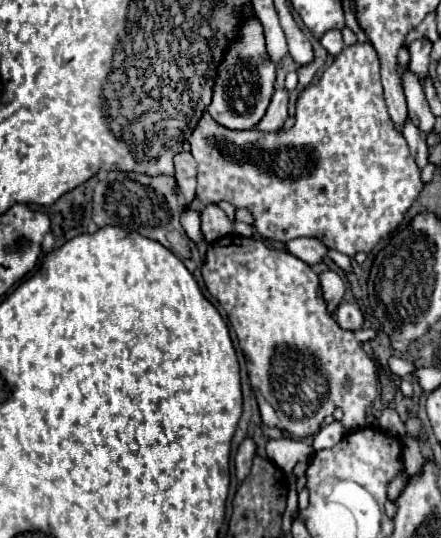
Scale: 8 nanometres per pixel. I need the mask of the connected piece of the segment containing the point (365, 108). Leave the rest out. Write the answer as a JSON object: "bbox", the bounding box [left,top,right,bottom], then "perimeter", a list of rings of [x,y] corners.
{"bbox":[190,41,424,257],"perimeter":[[[356,41],[354,45],[346,45],[342,49],[342,53],[324,69],[322,77],[312,83],[310,87],[304,89],[304,93],[300,95],[298,103],[296,103],[296,123],[292,125],[292,129],[282,131],[282,133],[262,133],[256,129],[248,129],[248,131],[232,131],[226,129],[222,125],[218,125],[208,113],[202,117],[202,123],[198,123],[198,127],[194,129],[194,135],[190,137],[190,145],[192,145],[192,155],[198,163],[198,187],[196,187],[196,195],[204,205],[212,205],[218,201],[228,201],[234,207],[244,207],[254,215],[254,227],[258,229],[258,233],[266,239],[274,239],[274,241],[288,241],[288,239],[296,239],[296,237],[316,237],[320,239],[328,249],[336,249],[340,253],[346,253],[348,257],[354,257],[354,253],[358,251],[372,251],[374,245],[386,237],[388,233],[392,233],[404,219],[406,209],[414,203],[414,199],[418,197],[418,193],[422,191],[424,183],[422,183],[422,171],[416,165],[416,161],[410,155],[408,143],[404,139],[404,135],[396,129],[394,121],[388,115],[388,107],[384,101],[384,91],[382,91],[382,83],[380,83],[380,75],[378,75],[378,55],[374,51],[374,47],[370,43],[360,43]]]}

